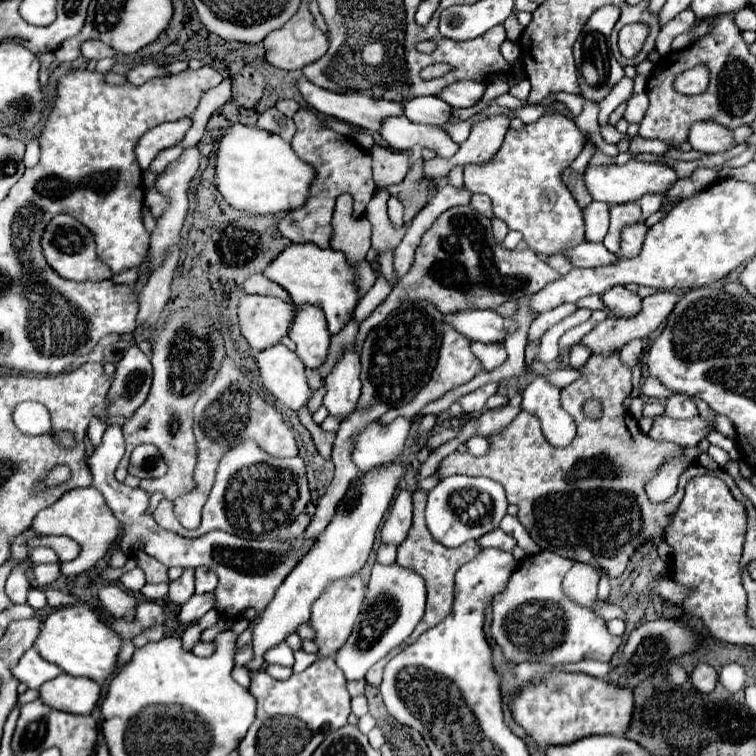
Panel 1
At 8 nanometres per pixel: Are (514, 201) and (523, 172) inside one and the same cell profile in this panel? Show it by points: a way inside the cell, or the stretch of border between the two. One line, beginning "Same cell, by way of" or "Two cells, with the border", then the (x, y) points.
Same cell, by way of (512, 201), (514, 177)

